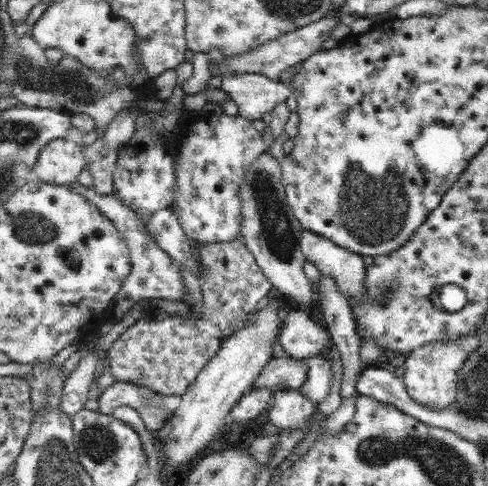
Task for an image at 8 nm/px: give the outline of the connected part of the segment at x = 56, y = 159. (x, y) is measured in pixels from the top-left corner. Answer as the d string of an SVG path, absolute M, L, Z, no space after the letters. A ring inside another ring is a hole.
M67 137L53 139L39 154L34 171L39 180L55 185L72 184L86 169L88 159L82 149Z

